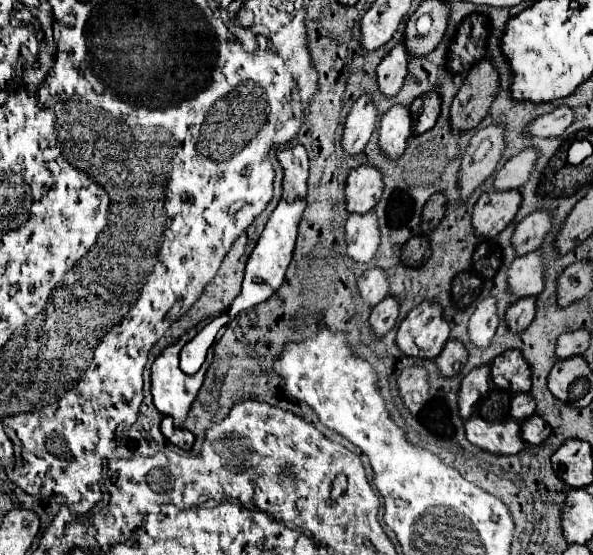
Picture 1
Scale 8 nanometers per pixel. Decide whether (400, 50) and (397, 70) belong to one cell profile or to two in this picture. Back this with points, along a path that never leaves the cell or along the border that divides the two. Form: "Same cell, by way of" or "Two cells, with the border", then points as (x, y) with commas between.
Same cell, by way of (394, 60)

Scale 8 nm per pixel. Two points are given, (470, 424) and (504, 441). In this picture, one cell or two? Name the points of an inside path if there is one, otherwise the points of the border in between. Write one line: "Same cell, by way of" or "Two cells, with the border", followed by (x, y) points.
Same cell, by way of (496, 444), (503, 446)

